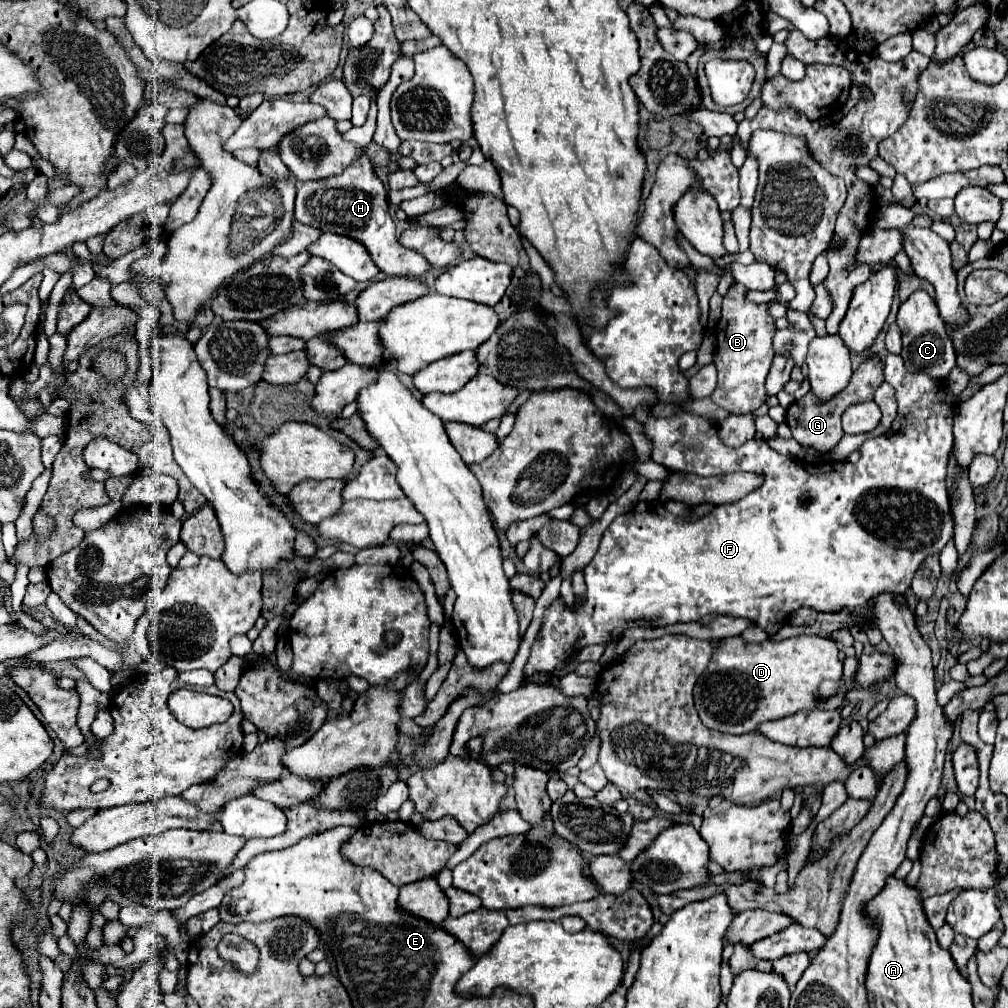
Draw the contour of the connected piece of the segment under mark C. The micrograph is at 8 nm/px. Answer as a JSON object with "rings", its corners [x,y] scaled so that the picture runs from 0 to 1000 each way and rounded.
{"rings":[[[907,289],[901,299],[893,303],[891,324],[895,326],[895,356],[901,368],[917,368],[923,374],[938,376],[942,366],[948,362],[948,350],[944,344],[944,336],[938,328],[938,320],[933,316],[931,305],[927,297],[919,289]]]}

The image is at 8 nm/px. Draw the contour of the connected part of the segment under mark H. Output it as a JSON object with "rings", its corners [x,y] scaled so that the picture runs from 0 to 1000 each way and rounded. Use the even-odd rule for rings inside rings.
{"rings":[[[369,100],[365,120],[359,126],[349,126],[347,130],[341,132],[341,140],[351,142],[357,146],[357,158],[353,162],[347,162],[337,174],[329,174],[325,178],[315,178],[315,180],[306,180],[296,184],[296,193],[294,193],[294,205],[292,205],[292,217],[310,223],[317,229],[329,229],[335,233],[343,233],[347,237],[353,237],[363,245],[363,249],[369,253],[369,259],[377,269],[383,273],[419,273],[427,267],[423,257],[415,253],[413,249],[401,247],[395,237],[393,237],[393,225],[391,219],[385,211],[385,199],[383,199],[383,186],[371,172],[367,158],[361,154],[363,144],[369,140],[373,128],[373,102]]]}

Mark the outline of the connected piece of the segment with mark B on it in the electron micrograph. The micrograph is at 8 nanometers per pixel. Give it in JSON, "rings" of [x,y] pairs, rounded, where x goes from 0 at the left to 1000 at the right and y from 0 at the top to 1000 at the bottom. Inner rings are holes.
{"rings":[[[726,281],[716,299],[716,314],[710,324],[710,354],[712,384],[706,390],[710,402],[724,410],[738,412],[750,408],[760,398],[759,378],[769,353],[767,334],[770,322],[762,313],[760,303],[748,303],[740,297],[742,287]]]}

